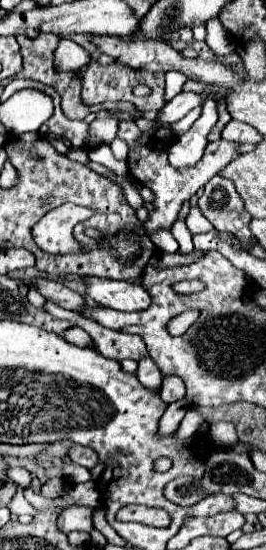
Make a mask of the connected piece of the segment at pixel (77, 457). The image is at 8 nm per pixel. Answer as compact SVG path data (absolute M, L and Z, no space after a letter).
M72 445L70 447L70 459L76 461L78 465L88 467L88 469L94 469L98 465L98 453L90 447L84 447L84 445Z

